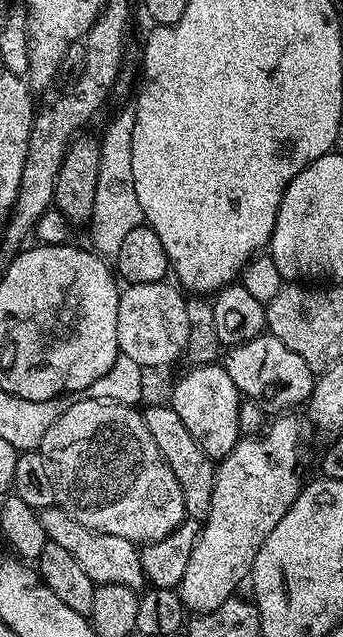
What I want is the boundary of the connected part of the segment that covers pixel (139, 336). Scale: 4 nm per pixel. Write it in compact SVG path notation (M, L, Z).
M170 281L153 284L127 284L119 291L117 304L117 344L119 353L137 360L144 368L167 366L182 359L189 344L187 298L178 285Z

